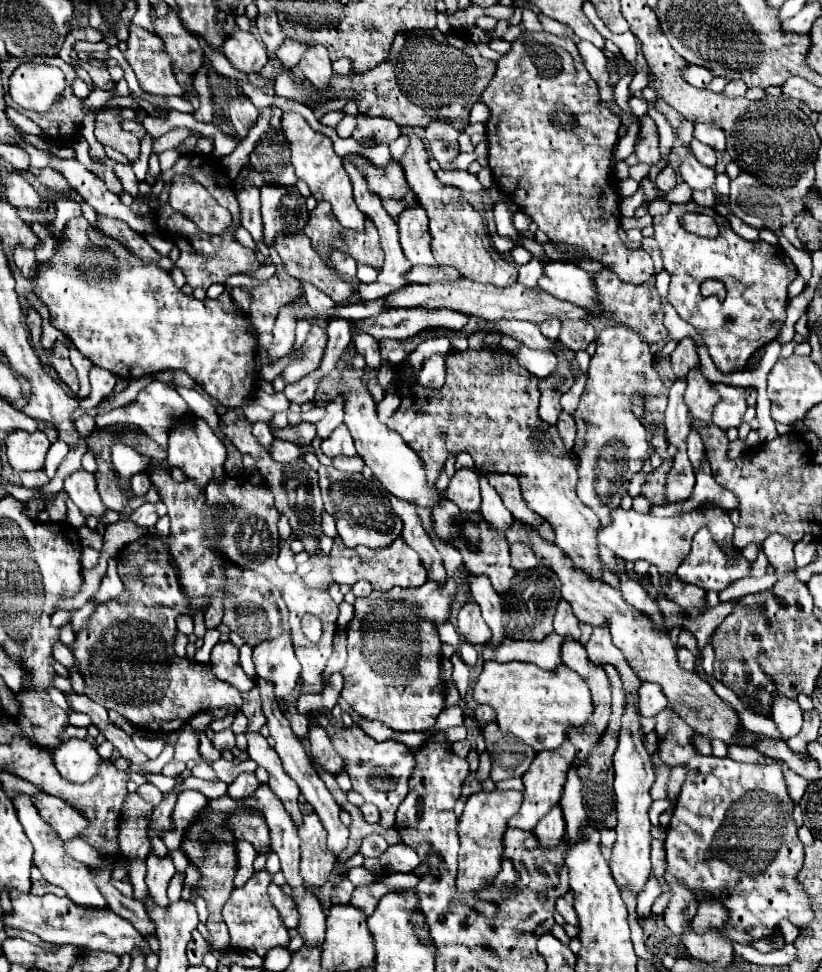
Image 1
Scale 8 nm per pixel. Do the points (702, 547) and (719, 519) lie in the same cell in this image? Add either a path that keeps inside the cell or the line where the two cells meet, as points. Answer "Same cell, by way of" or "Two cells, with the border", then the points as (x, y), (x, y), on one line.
Two cells, with the border (681, 565), (691, 551), (695, 534), (701, 528), (708, 528), (713, 540), (716, 540), (718, 545), (730, 555)

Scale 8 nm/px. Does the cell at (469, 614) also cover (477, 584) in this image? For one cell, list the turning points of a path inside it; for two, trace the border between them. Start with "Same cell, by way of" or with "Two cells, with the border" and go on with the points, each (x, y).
Two cells, with the border (469, 600), (475, 601), (480, 606), (482, 617), (485, 619), (485, 622), (489, 625), (489, 628), (492, 630), (492, 638), (490, 639), (489, 644)

